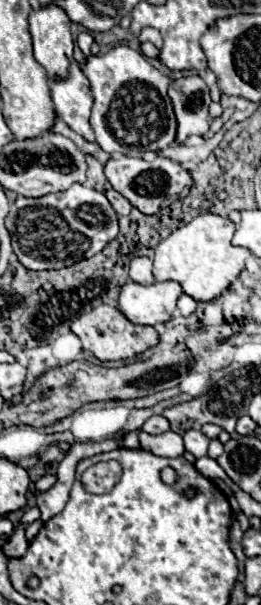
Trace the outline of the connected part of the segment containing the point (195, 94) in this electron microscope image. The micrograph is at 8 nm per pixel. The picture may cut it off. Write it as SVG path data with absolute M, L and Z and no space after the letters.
M186 76L178 78L170 84L168 96L174 106L178 130L176 130L176 142L184 142L188 136L198 134L204 136L210 128L210 92L206 82L198 76Z

